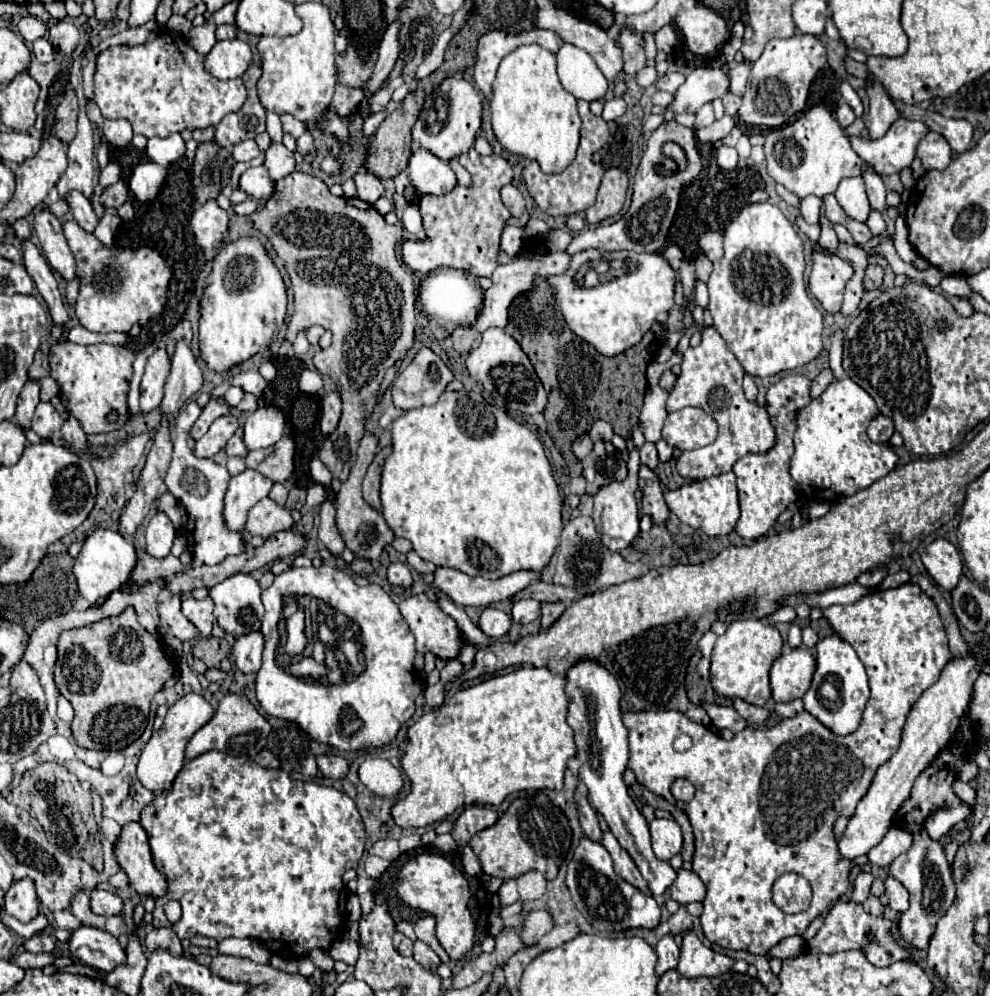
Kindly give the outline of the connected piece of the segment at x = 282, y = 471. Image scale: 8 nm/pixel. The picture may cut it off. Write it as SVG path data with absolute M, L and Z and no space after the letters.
M287 435L281 437L275 443L275 447L263 451L249 451L249 455L245 457L245 465L269 477L271 481L285 483L293 473L293 455L295 455L295 441L293 437Z

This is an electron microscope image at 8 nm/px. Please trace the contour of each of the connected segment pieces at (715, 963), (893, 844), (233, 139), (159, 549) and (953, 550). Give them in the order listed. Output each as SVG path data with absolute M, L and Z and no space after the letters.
M687 931L683 935L681 957L679 957L679 965L677 965L677 971L683 977L689 977L689 979L717 977L717 975L723 975L725 971L729 971L731 965L733 965L733 959L705 947L693 931Z
M891 827L889 833L883 837L883 841L867 853L869 863L873 867L889 867L897 855L905 853L911 847L911 843L913 843L913 837L907 831Z
M255 53L249 69L241 77L247 87L247 101L239 111L225 115L215 129L215 141L229 151L239 141L255 139L255 135L265 131L265 109L257 99L257 87L255 87L259 77L261 77L261 59Z
M157 511L153 515L153 519L149 521L145 539L147 539L145 541L145 549L153 557L163 559L165 555L169 555L171 545L173 545L173 539L175 539L175 527L173 527L171 519L163 511Z
M937 537L925 547L921 561L929 575L935 579L935 583L947 591L951 591L957 585L957 579L963 573L963 563L957 547L941 537Z

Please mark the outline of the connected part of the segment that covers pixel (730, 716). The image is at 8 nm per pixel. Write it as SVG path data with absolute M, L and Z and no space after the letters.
M699 703L711 717L711 723L715 723L719 729L731 729L733 733L739 733L745 729L745 719L737 715L733 707L721 707L721 705L711 705L711 703Z

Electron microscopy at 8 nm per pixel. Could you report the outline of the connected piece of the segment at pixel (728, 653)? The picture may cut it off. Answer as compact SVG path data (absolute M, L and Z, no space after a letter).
M759 619L733 621L725 635L717 637L711 655L711 685L717 695L729 699L743 699L751 705L763 707L771 699L769 669L781 655L781 635L775 627Z

